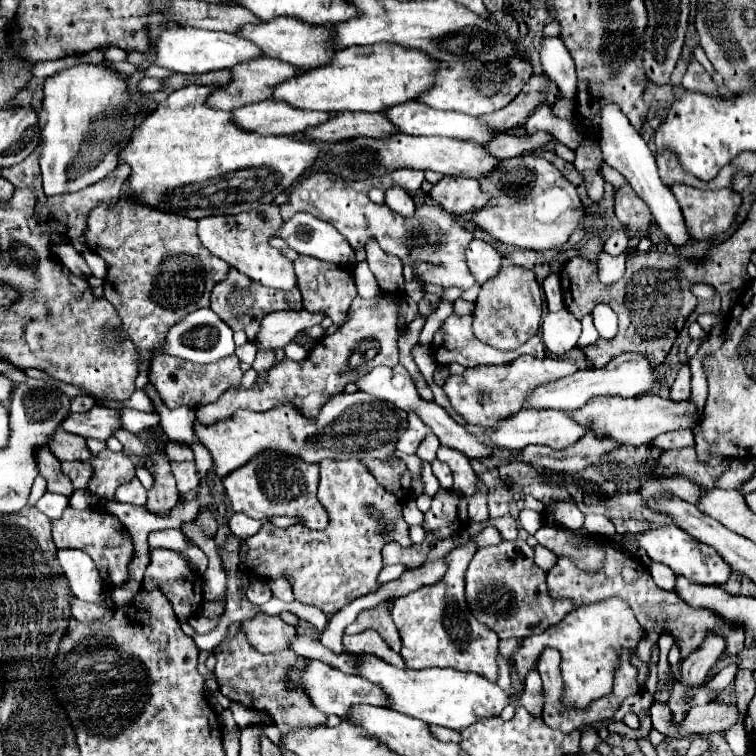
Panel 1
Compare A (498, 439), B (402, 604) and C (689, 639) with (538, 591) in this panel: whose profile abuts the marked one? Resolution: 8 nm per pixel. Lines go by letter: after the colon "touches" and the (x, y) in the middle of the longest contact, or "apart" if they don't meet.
A: apart
B: touches (468, 606)
C: touches (553, 596)

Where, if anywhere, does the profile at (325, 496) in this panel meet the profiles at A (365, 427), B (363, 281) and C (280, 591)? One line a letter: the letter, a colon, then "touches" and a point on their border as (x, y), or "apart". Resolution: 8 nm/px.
A: touches (340, 459)
B: apart
C: touches (287, 578)

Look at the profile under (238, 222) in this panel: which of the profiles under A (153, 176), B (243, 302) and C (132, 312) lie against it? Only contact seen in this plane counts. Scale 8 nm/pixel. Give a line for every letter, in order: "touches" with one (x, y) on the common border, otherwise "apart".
A: touches (234, 214)
B: touches (258, 282)
C: touches (207, 249)

